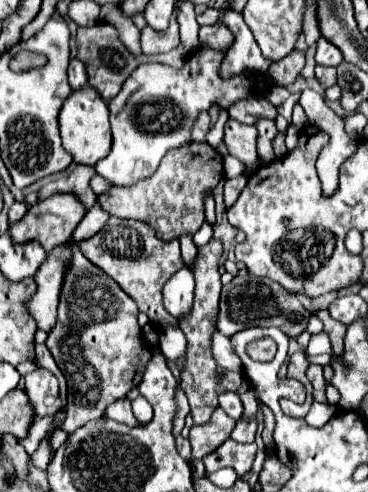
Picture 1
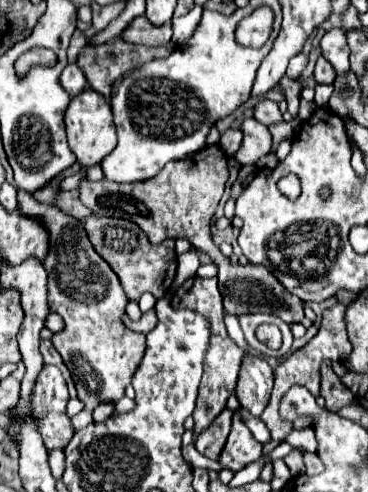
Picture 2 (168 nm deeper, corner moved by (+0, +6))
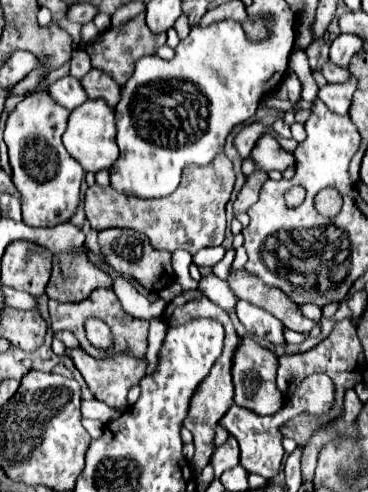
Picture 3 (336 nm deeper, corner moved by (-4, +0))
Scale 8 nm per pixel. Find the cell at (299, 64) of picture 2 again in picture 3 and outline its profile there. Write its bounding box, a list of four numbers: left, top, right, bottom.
[285,70,301,102]

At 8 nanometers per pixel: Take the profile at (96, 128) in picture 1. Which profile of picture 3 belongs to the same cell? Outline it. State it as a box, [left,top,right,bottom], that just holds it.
[63,100,119,172]

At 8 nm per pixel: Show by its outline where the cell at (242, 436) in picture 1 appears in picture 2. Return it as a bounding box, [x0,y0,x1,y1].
[235,354,273,416]

